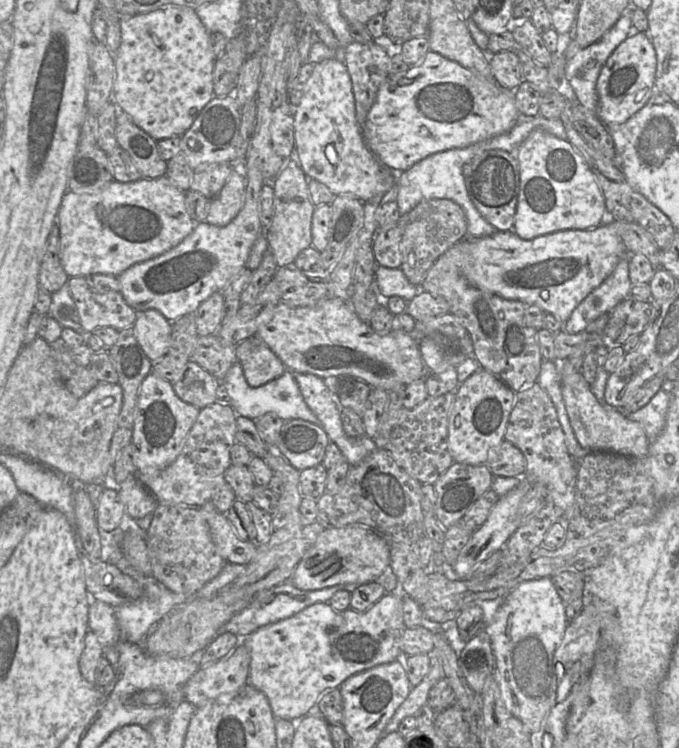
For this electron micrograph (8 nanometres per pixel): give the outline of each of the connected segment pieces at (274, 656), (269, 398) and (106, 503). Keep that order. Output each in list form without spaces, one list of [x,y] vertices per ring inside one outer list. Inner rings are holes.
[[[385,593],[383,597],[364,612],[358,612],[351,608],[344,611],[334,610],[329,603],[315,603],[298,612],[297,614],[278,622],[260,627],[248,637],[241,640],[250,653],[250,666],[248,684],[261,691],[268,699],[273,715],[276,719],[286,719],[297,722],[309,713],[316,710],[319,698],[328,690],[337,689],[349,677],[371,669],[377,665],[389,663],[398,659],[401,654],[401,638],[406,629],[403,621],[403,597]]]
[[[237,360],[227,371],[226,376],[221,381],[230,397],[231,405],[237,415],[247,417],[249,419],[257,419],[266,413],[275,413],[282,420],[302,419],[309,421],[321,427],[319,419],[313,414],[304,401],[299,386],[290,370],[285,372],[278,378],[258,387],[248,385],[241,364]]]
[[[104,488],[96,506],[98,528],[113,531],[120,528],[123,532],[129,527],[136,527],[135,519],[127,517],[123,503],[115,489]]]

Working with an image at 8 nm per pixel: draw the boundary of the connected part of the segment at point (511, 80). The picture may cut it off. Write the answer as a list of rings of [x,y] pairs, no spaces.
[[[512,51],[490,55],[489,64],[494,80],[502,88],[514,91],[523,82],[521,64]]]

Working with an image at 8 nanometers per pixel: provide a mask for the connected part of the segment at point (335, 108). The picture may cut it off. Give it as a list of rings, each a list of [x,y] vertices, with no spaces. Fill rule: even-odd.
[[[326,59],[315,64],[307,80],[299,105],[294,112],[294,139],[299,165],[309,179],[315,179],[335,195],[352,196],[367,202],[376,196],[385,196],[396,183],[396,172],[380,163],[368,148],[357,123],[352,81],[344,63]]]

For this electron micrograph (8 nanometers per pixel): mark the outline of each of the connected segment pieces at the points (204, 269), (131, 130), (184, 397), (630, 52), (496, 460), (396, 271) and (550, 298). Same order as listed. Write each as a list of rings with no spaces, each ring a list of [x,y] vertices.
[[[249,169],[243,206],[228,225],[196,223],[191,234],[171,250],[122,272],[117,279],[125,302],[136,313],[156,309],[172,323],[185,314],[194,313],[213,293],[223,291],[245,267],[252,246],[265,231],[259,220],[259,198],[264,183],[258,169]]]
[[[121,111],[116,118],[116,139],[118,146],[129,154],[143,178],[155,179],[165,176],[167,162],[159,153],[157,141]]]
[[[189,361],[180,379],[172,384],[175,394],[184,402],[199,409],[216,401],[220,381],[197,363]]]
[[[646,32],[629,35],[610,55],[597,82],[599,119],[605,124],[621,124],[638,112],[650,99],[656,75],[656,52]]]
[[[503,440],[492,450],[485,465],[494,477],[522,477],[525,457],[511,442]]]
[[[377,266],[375,269],[375,282],[381,299],[399,296],[409,302],[420,291],[420,286],[411,284],[400,268],[387,268]]]
[[[609,217],[596,228],[561,230],[531,240],[519,238],[513,230],[496,231],[481,238],[467,236],[458,242],[458,249],[460,271],[472,286],[504,299],[536,305],[563,324],[577,305],[614,271],[618,262],[626,255],[625,245],[616,231],[616,222]]]

